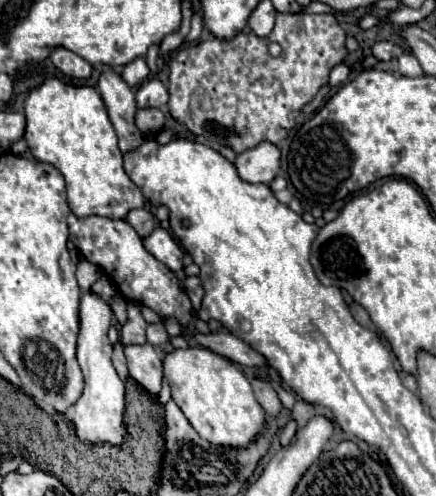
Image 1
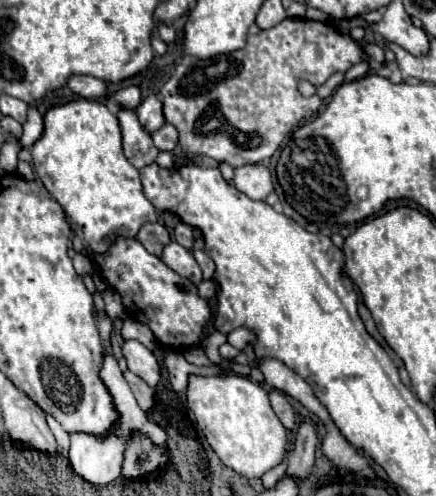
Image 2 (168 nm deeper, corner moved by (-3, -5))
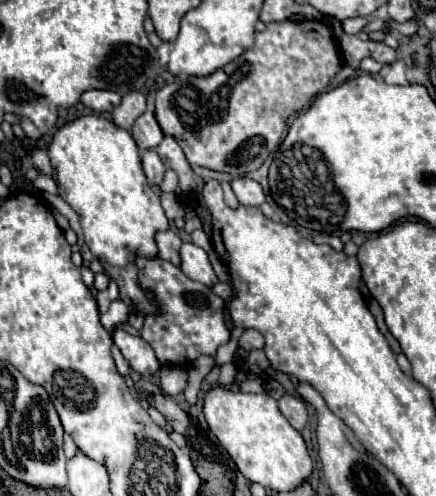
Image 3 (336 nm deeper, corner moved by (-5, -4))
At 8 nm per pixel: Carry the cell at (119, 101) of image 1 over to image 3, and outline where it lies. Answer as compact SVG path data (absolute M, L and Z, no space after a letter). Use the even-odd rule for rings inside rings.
M155 149L141 151L141 165L143 165L143 173L145 173L147 181L159 185L161 179L163 179L163 173L165 173L165 165L159 159L159 155L157 155Z

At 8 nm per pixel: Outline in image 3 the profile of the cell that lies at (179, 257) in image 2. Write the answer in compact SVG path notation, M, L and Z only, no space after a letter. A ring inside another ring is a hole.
M183 243L181 245L181 271L193 279L193 281L199 281L207 287L215 285L217 283L217 277L213 273L213 267L207 259L207 253L193 245L193 243Z

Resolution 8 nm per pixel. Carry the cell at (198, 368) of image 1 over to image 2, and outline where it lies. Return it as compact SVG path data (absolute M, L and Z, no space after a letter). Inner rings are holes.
M237 374L211 378L191 376L187 388L187 406L195 414L197 424L215 454L237 474L245 478L261 478L267 470L283 462L287 454L287 430L273 412L263 386Z

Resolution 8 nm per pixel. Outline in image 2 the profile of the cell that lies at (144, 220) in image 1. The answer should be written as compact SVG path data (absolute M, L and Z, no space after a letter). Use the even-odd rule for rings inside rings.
M155 222L155 224L145 224L139 230L137 240L145 246L147 252L151 252L155 256L161 256L163 248L171 242L171 236L169 236L169 232L167 232L167 228L163 224Z

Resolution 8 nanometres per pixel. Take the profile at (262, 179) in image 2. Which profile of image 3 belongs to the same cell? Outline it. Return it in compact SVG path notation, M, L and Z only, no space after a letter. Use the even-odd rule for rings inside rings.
M235 177L231 181L231 187L233 187L233 193L237 195L237 199L239 199L241 205L259 207L265 201L263 187L257 181L249 179L249 177Z

